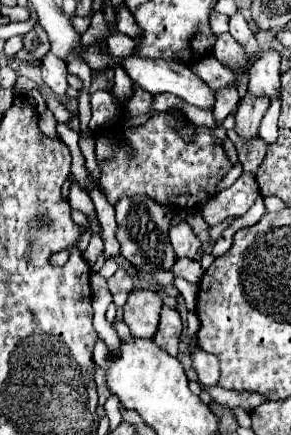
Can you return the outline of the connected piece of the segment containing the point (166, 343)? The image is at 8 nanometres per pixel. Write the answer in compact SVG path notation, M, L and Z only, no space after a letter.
M163 306L161 320L159 320L159 328L157 328L157 334L155 334L153 342L155 342L157 346L165 348L171 356L177 356L181 332L183 332L183 322L181 322L179 312L177 312L175 308Z

